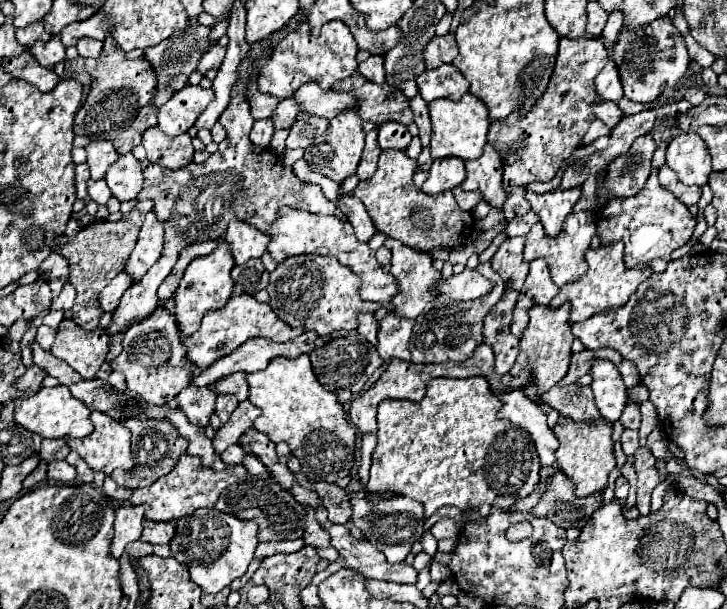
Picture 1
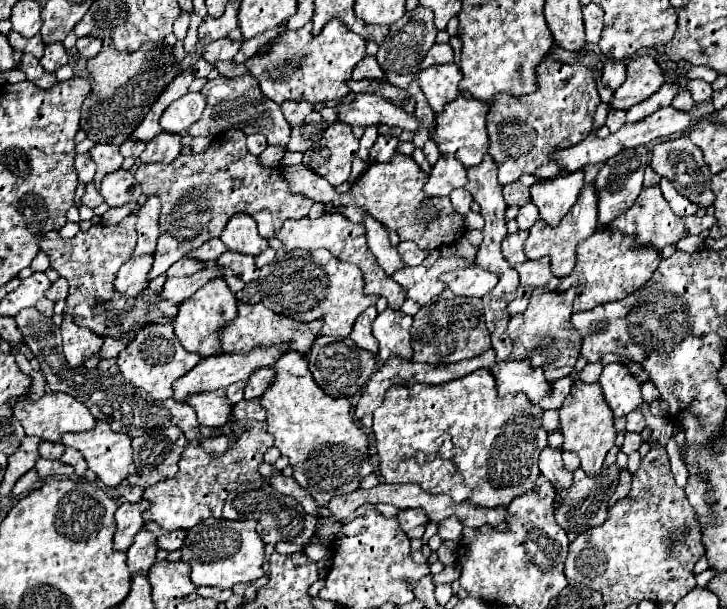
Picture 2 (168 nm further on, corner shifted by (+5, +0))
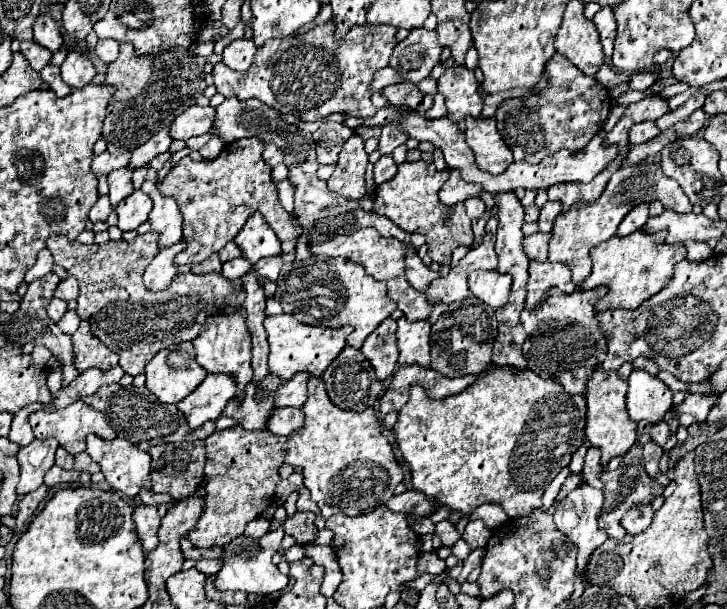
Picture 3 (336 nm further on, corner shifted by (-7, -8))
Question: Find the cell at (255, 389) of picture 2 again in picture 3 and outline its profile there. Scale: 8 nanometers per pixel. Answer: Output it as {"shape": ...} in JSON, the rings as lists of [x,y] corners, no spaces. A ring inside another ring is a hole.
{"shape":[[[300,372],[292,380],[284,382],[280,386],[280,392],[276,394],[276,406],[280,406],[280,408],[284,408],[284,406],[292,406],[292,408],[304,406],[306,398],[308,398],[308,394],[306,394],[308,378],[310,378],[308,372]]]}

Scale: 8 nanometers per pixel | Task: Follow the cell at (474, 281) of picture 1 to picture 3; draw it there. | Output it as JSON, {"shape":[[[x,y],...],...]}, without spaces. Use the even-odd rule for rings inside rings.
{"shape":[[[476,270],[468,276],[470,292],[480,298],[484,304],[492,308],[500,308],[508,302],[508,292],[512,284],[512,276],[500,274],[498,270]]]}

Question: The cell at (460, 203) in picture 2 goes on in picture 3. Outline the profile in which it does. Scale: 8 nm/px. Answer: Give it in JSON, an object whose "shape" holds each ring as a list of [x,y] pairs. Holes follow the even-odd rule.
{"shape":[[[468,198],[464,202],[464,206],[466,206],[466,214],[468,214],[470,220],[478,220],[486,212],[486,206],[484,206],[484,202],[480,198]]]}

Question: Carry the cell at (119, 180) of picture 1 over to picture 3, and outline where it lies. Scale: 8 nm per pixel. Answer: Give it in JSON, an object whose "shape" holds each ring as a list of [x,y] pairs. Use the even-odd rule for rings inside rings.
{"shape":[[[134,190],[128,198],[124,198],[118,206],[116,206],[116,214],[118,214],[118,228],[122,232],[130,232],[136,230],[140,224],[144,224],[148,220],[148,214],[152,210],[152,200],[148,194],[144,194],[142,190]]]}

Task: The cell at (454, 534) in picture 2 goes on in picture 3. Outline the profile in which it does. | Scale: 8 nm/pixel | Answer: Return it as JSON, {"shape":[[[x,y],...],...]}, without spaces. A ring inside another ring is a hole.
{"shape":[[[472,520],[472,522],[466,526],[464,534],[462,534],[464,542],[466,542],[472,550],[486,546],[488,540],[490,540],[490,536],[492,536],[492,530],[486,528],[486,524],[484,524],[482,520]]]}

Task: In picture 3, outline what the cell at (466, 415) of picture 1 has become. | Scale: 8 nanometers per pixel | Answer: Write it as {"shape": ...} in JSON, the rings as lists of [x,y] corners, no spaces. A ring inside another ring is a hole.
{"shape":[[[490,366],[466,390],[444,400],[430,400],[424,388],[414,386],[410,400],[402,406],[394,434],[404,462],[412,470],[412,486],[440,504],[470,514],[484,500],[498,504],[510,518],[530,516],[542,506],[542,492],[556,474],[570,464],[572,454],[586,442],[586,398],[566,394],[560,382],[544,380],[532,370],[512,370],[510,366]]]}

